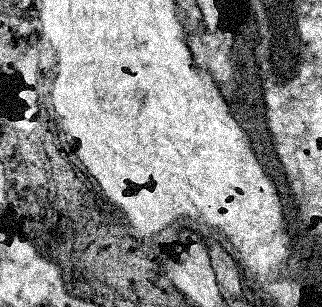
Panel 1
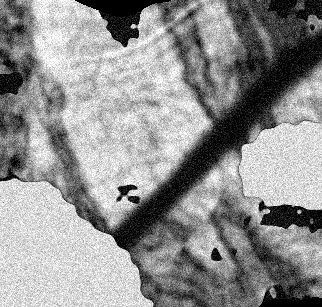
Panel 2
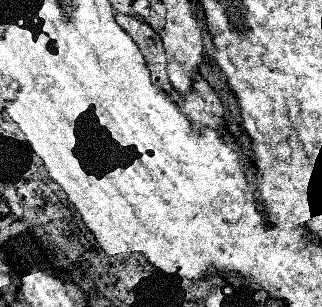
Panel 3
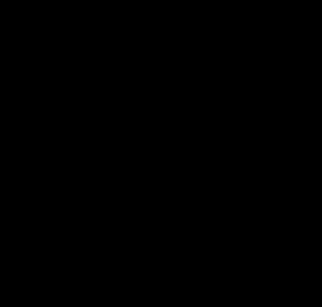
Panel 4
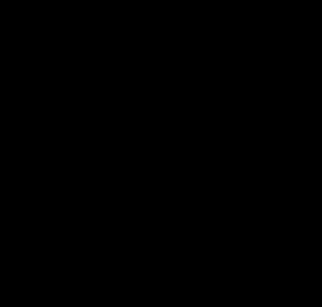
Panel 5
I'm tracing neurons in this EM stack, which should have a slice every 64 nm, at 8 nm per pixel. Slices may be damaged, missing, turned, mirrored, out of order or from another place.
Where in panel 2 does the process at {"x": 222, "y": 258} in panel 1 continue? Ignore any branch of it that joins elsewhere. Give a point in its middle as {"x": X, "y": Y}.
{"x": 242, "y": 246}

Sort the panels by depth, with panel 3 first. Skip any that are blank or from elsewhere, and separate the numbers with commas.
3, 2, 1

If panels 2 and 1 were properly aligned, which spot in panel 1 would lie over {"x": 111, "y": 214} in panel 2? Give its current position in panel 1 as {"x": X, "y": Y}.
{"x": 103, "y": 174}

